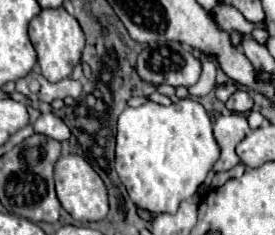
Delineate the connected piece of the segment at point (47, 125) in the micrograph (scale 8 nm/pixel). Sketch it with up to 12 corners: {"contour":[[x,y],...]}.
{"contour":[[56,113],[40,115],[34,131],[68,141],[68,125]]}

